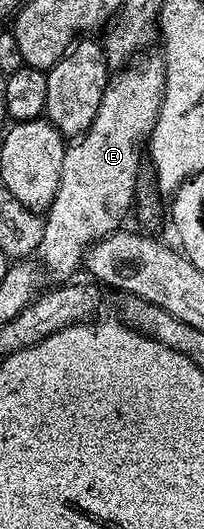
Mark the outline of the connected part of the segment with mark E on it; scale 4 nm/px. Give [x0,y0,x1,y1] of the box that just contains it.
[38,55,167,283]

